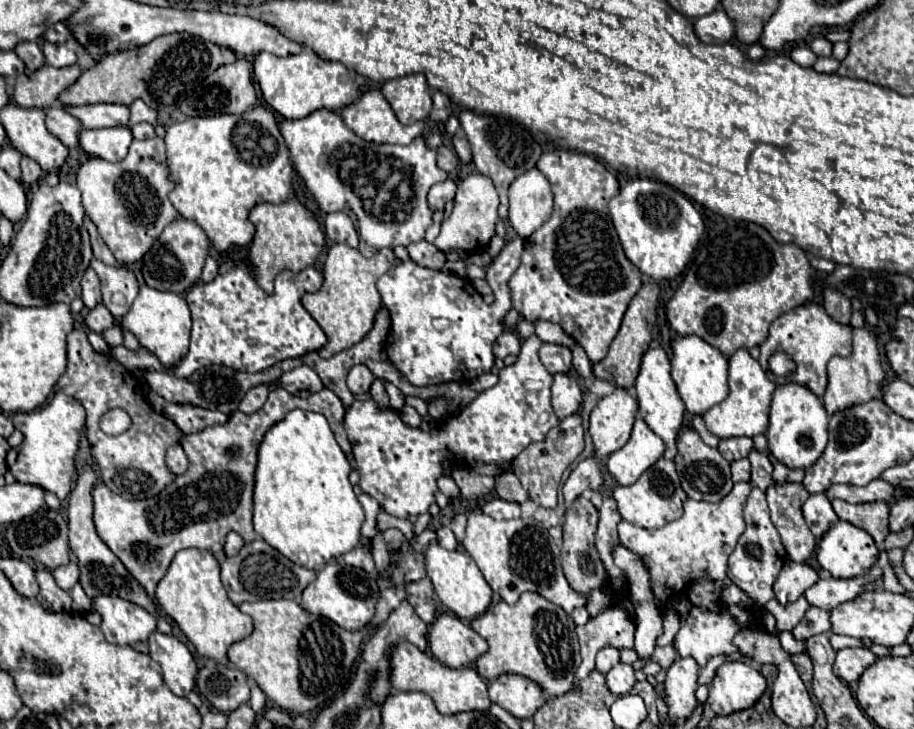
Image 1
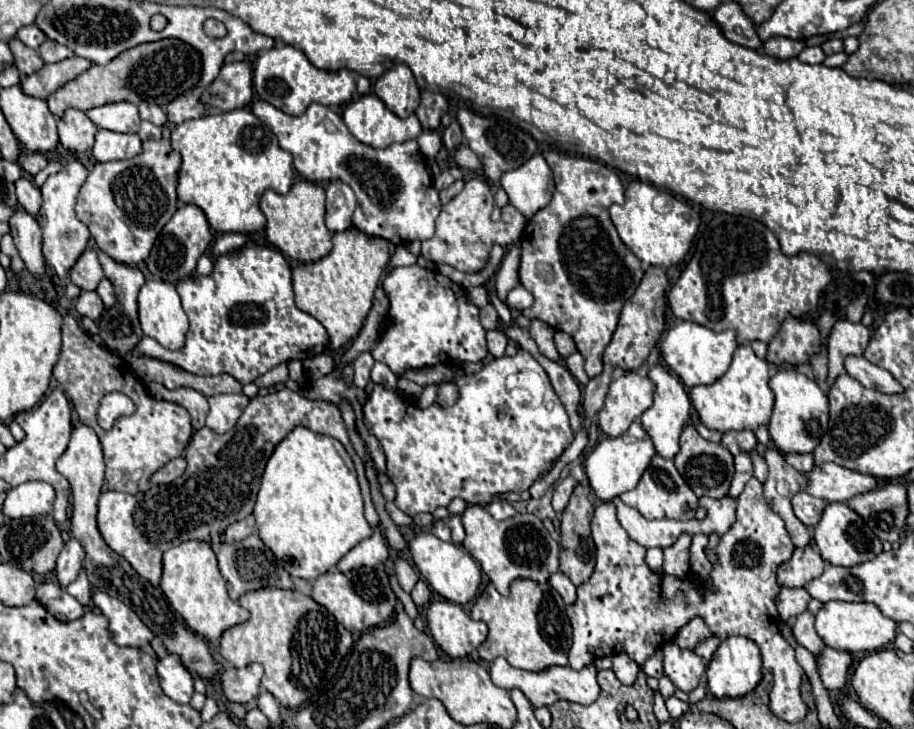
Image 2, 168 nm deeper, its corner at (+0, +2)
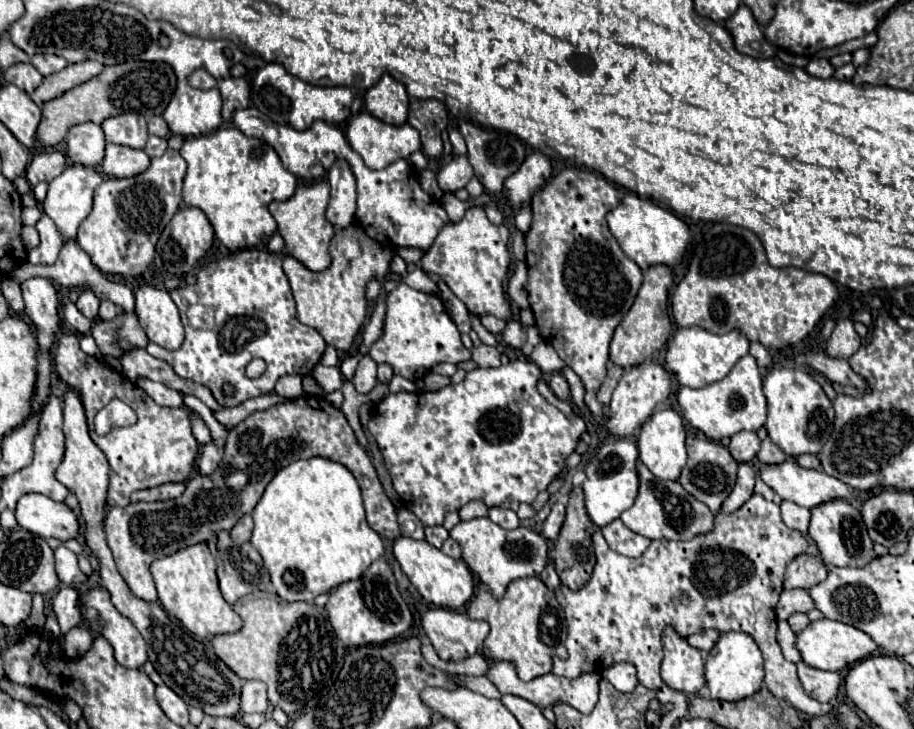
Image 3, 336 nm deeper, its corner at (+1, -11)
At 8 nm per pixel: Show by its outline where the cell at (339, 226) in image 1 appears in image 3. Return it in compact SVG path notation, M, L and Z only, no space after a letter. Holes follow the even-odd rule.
M337 160L327 172L331 184L331 200L327 206L327 220L335 230L347 228L355 220L355 176L345 160Z

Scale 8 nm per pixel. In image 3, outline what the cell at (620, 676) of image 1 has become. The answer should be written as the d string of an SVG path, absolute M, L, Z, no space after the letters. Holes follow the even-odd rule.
M619 662L619 664L613 664L611 668L603 670L603 678L607 678L619 692L633 692L637 686L635 668L627 662Z

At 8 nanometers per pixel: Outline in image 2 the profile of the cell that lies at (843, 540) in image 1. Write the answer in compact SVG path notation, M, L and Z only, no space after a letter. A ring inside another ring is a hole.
M828 503L824 507L822 519L814 527L814 541L824 561L832 565L842 565L842 567L852 567L852 565L870 561L882 551L882 541L874 535L870 527L866 527L864 519L846 503Z

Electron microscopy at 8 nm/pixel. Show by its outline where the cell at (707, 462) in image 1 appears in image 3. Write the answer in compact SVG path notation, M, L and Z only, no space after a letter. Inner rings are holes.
M699 438L689 440L687 454L689 454L689 460L687 460L685 468L681 470L679 484L691 496L695 496L703 504L707 504L713 514L717 514L723 500L729 496L729 492L733 490L733 484L737 480L737 462L733 460L733 456L729 454L729 450L725 446L721 446L719 442L713 442L713 440L699 440Z

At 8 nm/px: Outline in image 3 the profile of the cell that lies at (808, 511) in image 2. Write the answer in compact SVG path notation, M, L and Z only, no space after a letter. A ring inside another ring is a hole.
M783 500L781 502L781 516L789 528L799 530L803 536L807 536L807 528L809 528L809 520L811 520L809 508L803 508L803 506L797 506L795 502Z

